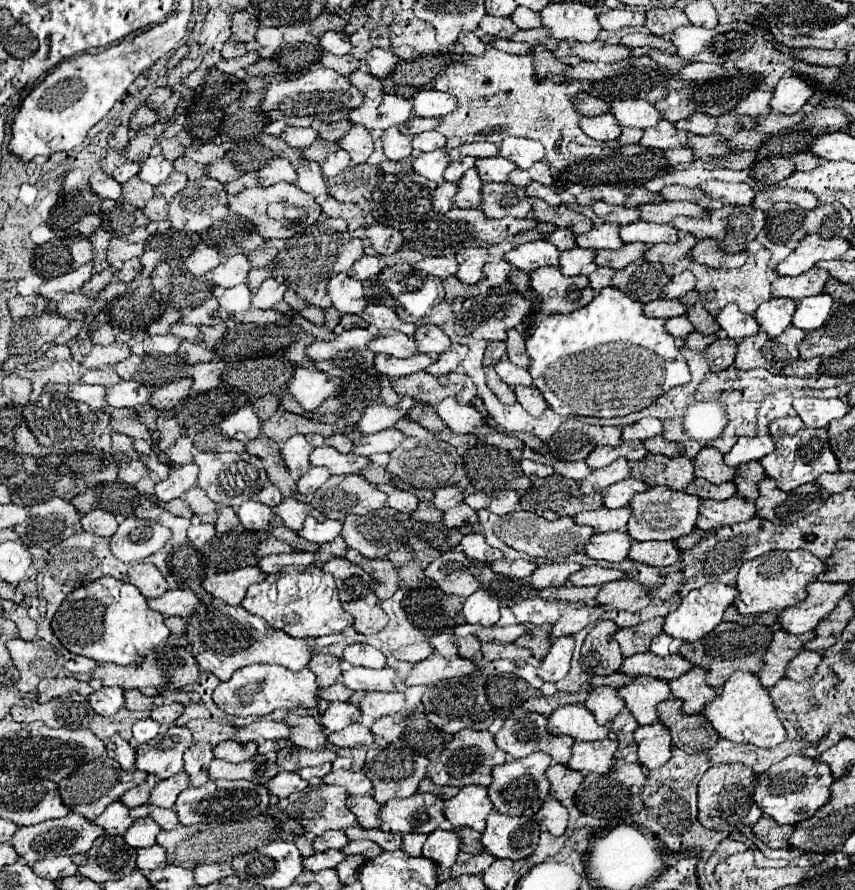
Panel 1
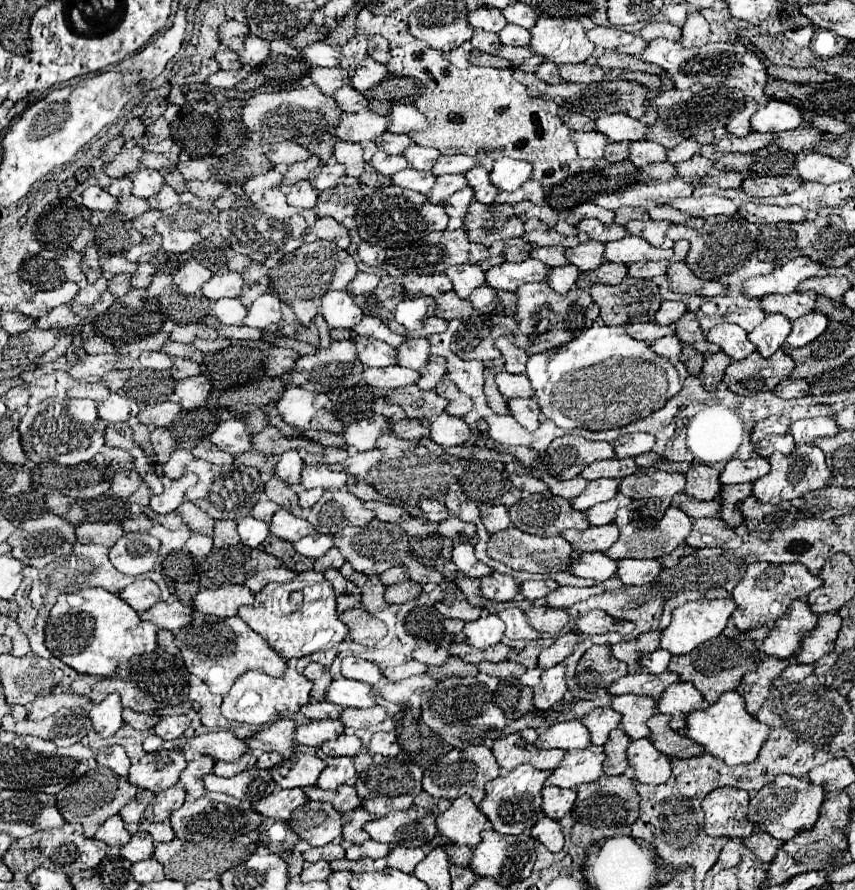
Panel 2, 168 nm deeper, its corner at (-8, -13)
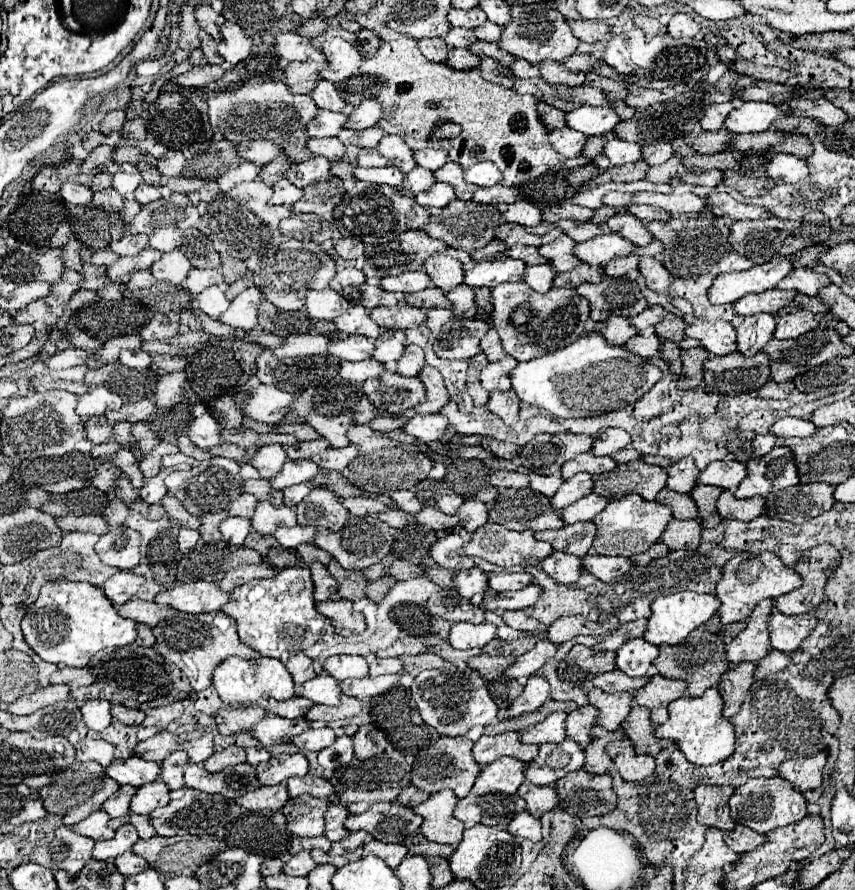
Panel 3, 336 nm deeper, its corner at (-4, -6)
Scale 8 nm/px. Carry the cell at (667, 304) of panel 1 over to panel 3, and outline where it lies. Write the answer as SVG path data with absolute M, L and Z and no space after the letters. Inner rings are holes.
M609 316L607 320L597 322L593 326L593 332L603 334L603 338L607 340L607 344L615 344L615 346L623 346L629 338L633 338L637 334L637 330L623 316Z

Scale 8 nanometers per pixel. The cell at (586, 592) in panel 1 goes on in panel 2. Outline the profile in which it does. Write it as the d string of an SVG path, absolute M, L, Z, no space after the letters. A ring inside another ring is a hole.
M535 605L527 611L527 617L531 625L543 633L557 635L565 625L569 625L569 615L567 609L553 609L547 605Z

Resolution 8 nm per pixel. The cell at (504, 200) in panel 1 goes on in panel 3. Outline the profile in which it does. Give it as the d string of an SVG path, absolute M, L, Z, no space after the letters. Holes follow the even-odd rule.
M451 200L445 208L437 210L437 214L431 214L429 222L423 226L423 232L427 232L431 238L443 240L449 248L475 252L475 250L483 248L485 244L489 244L489 240L495 238L495 228L497 226L501 226L501 214L495 206Z

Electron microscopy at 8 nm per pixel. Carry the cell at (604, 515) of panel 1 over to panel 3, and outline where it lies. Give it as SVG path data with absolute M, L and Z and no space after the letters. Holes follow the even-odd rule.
M579 522L579 524L567 524L559 530L545 530L537 532L535 540L545 540L553 546L553 550L567 552L573 556L585 556L591 548L591 542L595 538L595 524L593 522Z

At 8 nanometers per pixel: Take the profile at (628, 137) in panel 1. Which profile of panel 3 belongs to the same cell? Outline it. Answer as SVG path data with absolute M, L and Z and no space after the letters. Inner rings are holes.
M613 132L603 134L603 136L593 136L593 138L589 138L587 144L583 146L583 152L581 152L581 154L587 156L587 158L595 158L595 156L599 156L601 150L603 150L603 146L605 146L605 142L611 140L611 138L615 138Z

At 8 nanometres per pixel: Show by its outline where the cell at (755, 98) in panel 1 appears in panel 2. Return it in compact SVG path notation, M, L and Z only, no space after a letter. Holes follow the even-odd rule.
M747 99L745 101L745 107L739 111L739 113L735 113L733 117L729 117L727 119L727 127L725 127L725 131L727 133L731 133L731 135L737 135L737 137L745 137L745 135L749 135L751 133L751 115L757 111L757 103L753 101L753 99Z

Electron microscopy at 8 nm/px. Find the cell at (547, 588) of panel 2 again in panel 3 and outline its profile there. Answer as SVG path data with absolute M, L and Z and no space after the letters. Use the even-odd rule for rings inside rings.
M499 572L499 574L487 574L487 584L495 592L507 592L507 590L521 590L527 584L531 584L531 576L527 572L513 574L513 572Z

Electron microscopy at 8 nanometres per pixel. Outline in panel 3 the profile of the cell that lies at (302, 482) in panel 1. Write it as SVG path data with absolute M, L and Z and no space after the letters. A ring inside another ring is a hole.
M297 484L297 486L285 488L285 490L283 490L283 504L285 504L285 506L295 506L295 504L299 504L307 494L309 494L309 486L307 486L307 484Z

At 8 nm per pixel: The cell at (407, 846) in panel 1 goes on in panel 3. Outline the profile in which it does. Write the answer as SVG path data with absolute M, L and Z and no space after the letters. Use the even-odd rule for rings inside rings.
M365 840L365 844L361 846L361 854L363 856L369 856L369 854L375 854L379 856L381 860L385 860L385 864L389 868L397 868L401 864L401 860L405 858L407 854L407 848L403 844L385 844L385 842L379 842L379 840Z

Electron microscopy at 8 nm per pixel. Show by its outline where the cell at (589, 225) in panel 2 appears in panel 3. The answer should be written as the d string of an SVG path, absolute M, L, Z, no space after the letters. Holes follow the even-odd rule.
M559 220L557 226L575 242L583 242L591 236L597 236L601 232L601 228L593 222L571 222L571 220Z

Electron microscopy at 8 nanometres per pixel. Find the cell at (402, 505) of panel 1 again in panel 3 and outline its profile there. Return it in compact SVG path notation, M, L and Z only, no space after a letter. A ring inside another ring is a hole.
M355 496L355 498L345 498L343 506L349 510L349 514L357 514L357 516L365 516L365 514L379 514L383 512L387 506L381 500L369 498L369 496Z

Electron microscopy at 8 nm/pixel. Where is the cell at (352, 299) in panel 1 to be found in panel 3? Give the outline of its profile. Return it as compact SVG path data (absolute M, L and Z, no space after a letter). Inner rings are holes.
M325 288L325 290L319 290L319 292L307 290L305 308L307 308L309 316L315 322L319 322L319 320L335 320L335 316L341 316L343 312L347 312L349 304L339 292Z

